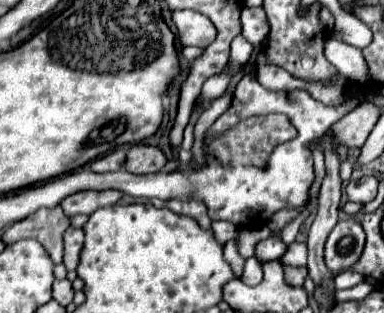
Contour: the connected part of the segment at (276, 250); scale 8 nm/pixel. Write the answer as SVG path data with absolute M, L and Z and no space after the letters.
M273 235L271 239L265 239L265 241L259 241L257 247L255 247L255 257L265 263L265 261L273 261L273 259L279 259L283 253L287 251L287 245L281 241L279 235Z

